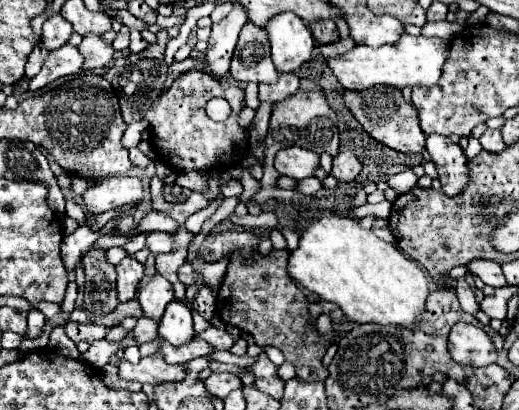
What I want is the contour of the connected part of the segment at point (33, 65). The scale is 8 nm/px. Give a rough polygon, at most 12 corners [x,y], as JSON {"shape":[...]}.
{"shape":[[39,42],[27,62],[27,78],[33,78],[43,60],[47,50]]}

